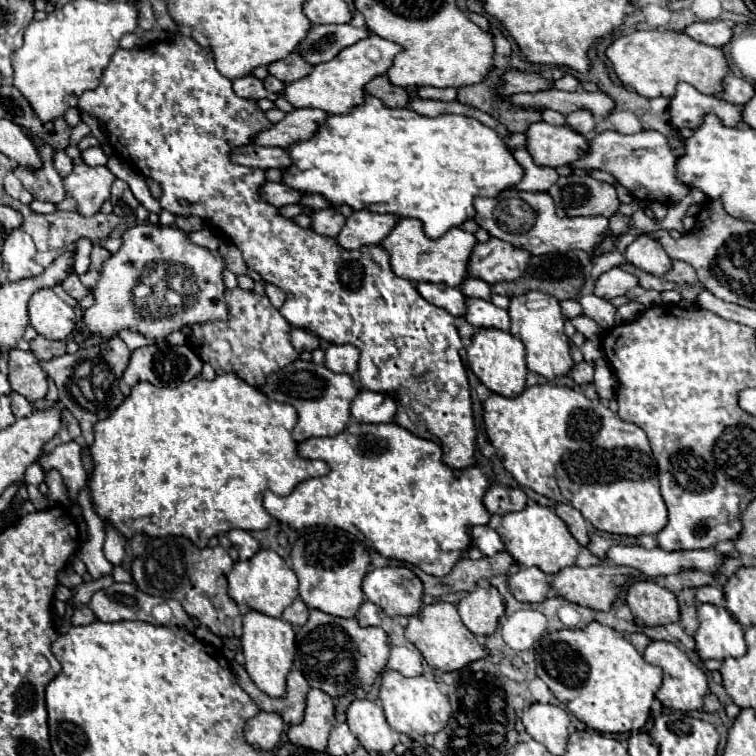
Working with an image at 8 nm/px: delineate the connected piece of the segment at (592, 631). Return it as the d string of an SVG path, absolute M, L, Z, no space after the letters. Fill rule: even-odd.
M598 622L546 634L536 648L536 674L558 702L566 704L580 722L602 734L640 730L662 686L662 670L646 664L642 654L622 634Z

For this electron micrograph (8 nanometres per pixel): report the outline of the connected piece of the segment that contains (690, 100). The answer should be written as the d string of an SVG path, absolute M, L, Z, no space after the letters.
M690 84L676 86L676 92L670 98L670 106L666 112L670 116L670 124L676 130L698 128L704 114L716 114L724 126L736 126L742 120L738 106L716 96L700 94Z

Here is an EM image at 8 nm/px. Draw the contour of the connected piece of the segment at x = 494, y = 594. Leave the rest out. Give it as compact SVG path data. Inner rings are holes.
M478 586L460 600L458 612L464 626L474 636L488 636L496 630L498 620L504 614L504 600L494 586Z

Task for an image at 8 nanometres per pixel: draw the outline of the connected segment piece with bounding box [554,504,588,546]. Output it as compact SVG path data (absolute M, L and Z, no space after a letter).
M556 504L554 510L556 510L558 518L562 518L566 522L570 534L578 540L578 544L586 546L588 544L588 524L582 518L582 514L576 508L572 508L570 504Z

